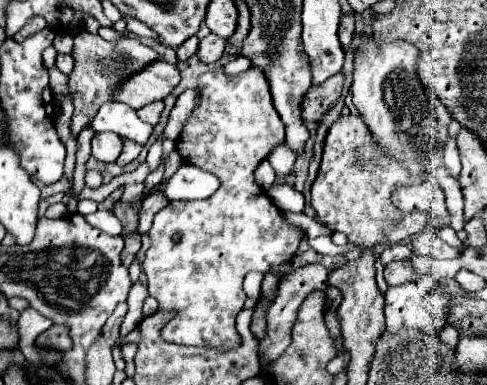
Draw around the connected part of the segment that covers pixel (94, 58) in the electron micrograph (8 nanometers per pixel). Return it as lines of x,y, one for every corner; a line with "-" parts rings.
79,33
74,37
72,53
74,57
74,69
68,75
68,87
74,101
74,115
72,115
72,137
78,137
78,133
90,125
94,119
94,113
98,113
100,105
106,101
114,101
114,89
126,81
126,77
138,73
138,69
144,69
150,65
150,61
158,59
158,53
150,49
148,45
142,45
138,39
122,37
118,41
106,41
100,35
94,33

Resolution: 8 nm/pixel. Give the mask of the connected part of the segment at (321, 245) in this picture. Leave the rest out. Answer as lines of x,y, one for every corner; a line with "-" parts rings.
316,237
316,239
308,239
308,245
322,255
344,255
346,247
336,247
328,237

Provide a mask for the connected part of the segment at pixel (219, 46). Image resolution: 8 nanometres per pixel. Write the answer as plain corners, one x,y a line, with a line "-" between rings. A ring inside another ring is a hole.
210,33
204,37
204,41
200,41
200,49
198,49
198,57
202,63
216,63
226,47
226,39

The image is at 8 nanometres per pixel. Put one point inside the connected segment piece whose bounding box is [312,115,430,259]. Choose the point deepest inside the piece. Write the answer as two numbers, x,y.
351,194

